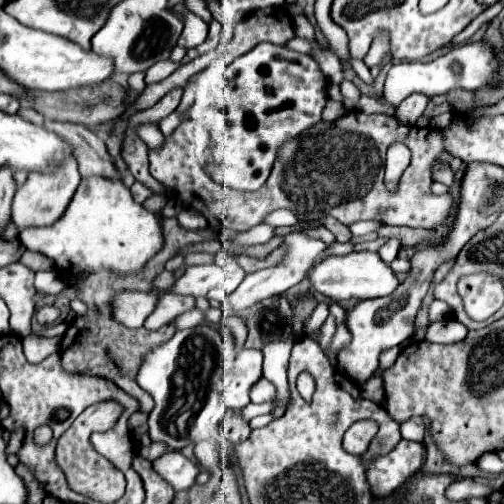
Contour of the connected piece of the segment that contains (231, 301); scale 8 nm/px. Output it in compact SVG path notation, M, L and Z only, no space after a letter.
M292 231L288 235L284 235L284 245L286 245L286 253L282 257L282 261L276 265L276 267L270 267L270 269L262 269L262 271L256 271L256 273L250 273L244 277L244 281L238 285L238 289L222 303L222 317L230 317L238 311L244 311L256 303L260 303L262 299L266 297L274 297L274 295L280 295L284 293L286 289L298 285L304 277L306 277L306 271L312 267L312 263L324 253L326 245L324 241L320 239L314 239L314 237L308 237L306 233L302 231Z

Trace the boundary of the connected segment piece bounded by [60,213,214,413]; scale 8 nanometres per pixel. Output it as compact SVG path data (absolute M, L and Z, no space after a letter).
M156 213L158 221L162 223L162 237L166 239L162 251L158 251L158 255L154 255L154 259L150 259L150 263L146 263L146 267L142 267L142 275L130 275L130 279L110 279L110 275L106 275L106 271L102 271L102 275L92 275L80 283L76 283L76 287L80 289L80 299L90 307L88 315L78 317L68 331L62 337L60 343L60 353L62 353L62 365L66 371L78 371L78 373L92 373L92 375L100 375L106 379L112 379L122 391L126 391L130 397L138 399L140 409L144 413L150 413L154 407L152 397L142 391L142 387L138 387L136 383L136 375L138 375L138 367L142 365L142 359L146 355L146 351L152 351L154 347L158 347L158 343L166 343L166 339L170 339L170 335L174 335L174 327L172 325L164 325L158 331L146 331L142 329L126 329L122 327L118 321L114 321L112 313L110 313L110 301L116 295L116 291L120 289L138 289L138 291L148 291L152 289L152 281L158 273L164 271L164 263L174 257L178 253L178 249L182 249L188 243L198 243L198 241L210 241L214 239L214 231L212 229L204 229L204 231L186 231L178 225L178 221L174 217L164 217L162 213Z

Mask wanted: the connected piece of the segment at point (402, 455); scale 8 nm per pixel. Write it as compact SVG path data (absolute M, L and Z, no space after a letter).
M402 439L394 451L376 459L368 469L372 493L380 499L392 495L410 475L422 467L422 443Z

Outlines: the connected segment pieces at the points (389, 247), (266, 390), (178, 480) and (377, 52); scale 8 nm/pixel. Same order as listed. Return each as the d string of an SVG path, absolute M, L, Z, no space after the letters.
M388 239L380 249L378 249L378 255L380 259L384 259L384 263L392 263L398 255L398 249L400 249L400 241L398 239Z
M260 379L252 389L250 389L250 399L252 403L264 403L272 399L272 383L268 379Z
M180 451L164 455L164 479L174 487L174 491L182 491L192 487L196 475L200 473L198 465L186 459Z
M380 32L375 40L373 41L371 48L366 55L366 57L363 59L363 62L366 64L367 67L371 68L375 65L378 65L381 63L383 58L386 56L386 54L389 52L387 49L388 46L385 45L387 43L387 33L386 32Z

